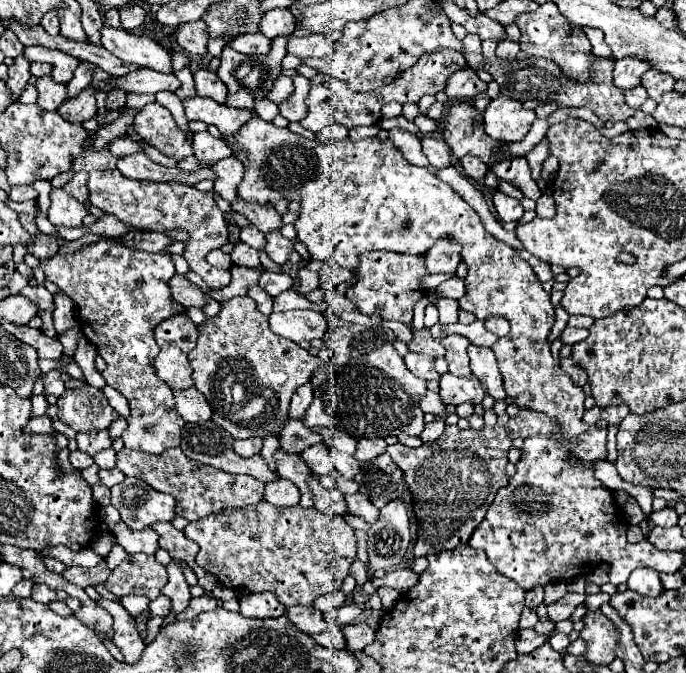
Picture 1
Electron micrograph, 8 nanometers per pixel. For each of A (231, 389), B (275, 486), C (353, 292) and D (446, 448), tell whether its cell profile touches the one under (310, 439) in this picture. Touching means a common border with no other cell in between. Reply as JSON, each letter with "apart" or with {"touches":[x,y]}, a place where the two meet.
{"A":{"touches":[283,426]},"B":"apart","C":"apart","D":"apart"}

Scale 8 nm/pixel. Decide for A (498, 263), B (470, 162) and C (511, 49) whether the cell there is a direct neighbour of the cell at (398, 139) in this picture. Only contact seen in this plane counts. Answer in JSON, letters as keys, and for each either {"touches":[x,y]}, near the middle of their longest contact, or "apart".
{"A":{"touches":[403,156]},"B":"apart","C":"apart"}

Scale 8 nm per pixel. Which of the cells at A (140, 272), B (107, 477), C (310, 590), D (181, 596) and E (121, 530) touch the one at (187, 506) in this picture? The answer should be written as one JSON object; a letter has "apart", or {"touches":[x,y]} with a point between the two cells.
{"A":{"touches":[150,453]},"B":{"touches":[120,470]},"C":{"touches":[227,509]},"D":"apart","E":"apart"}

